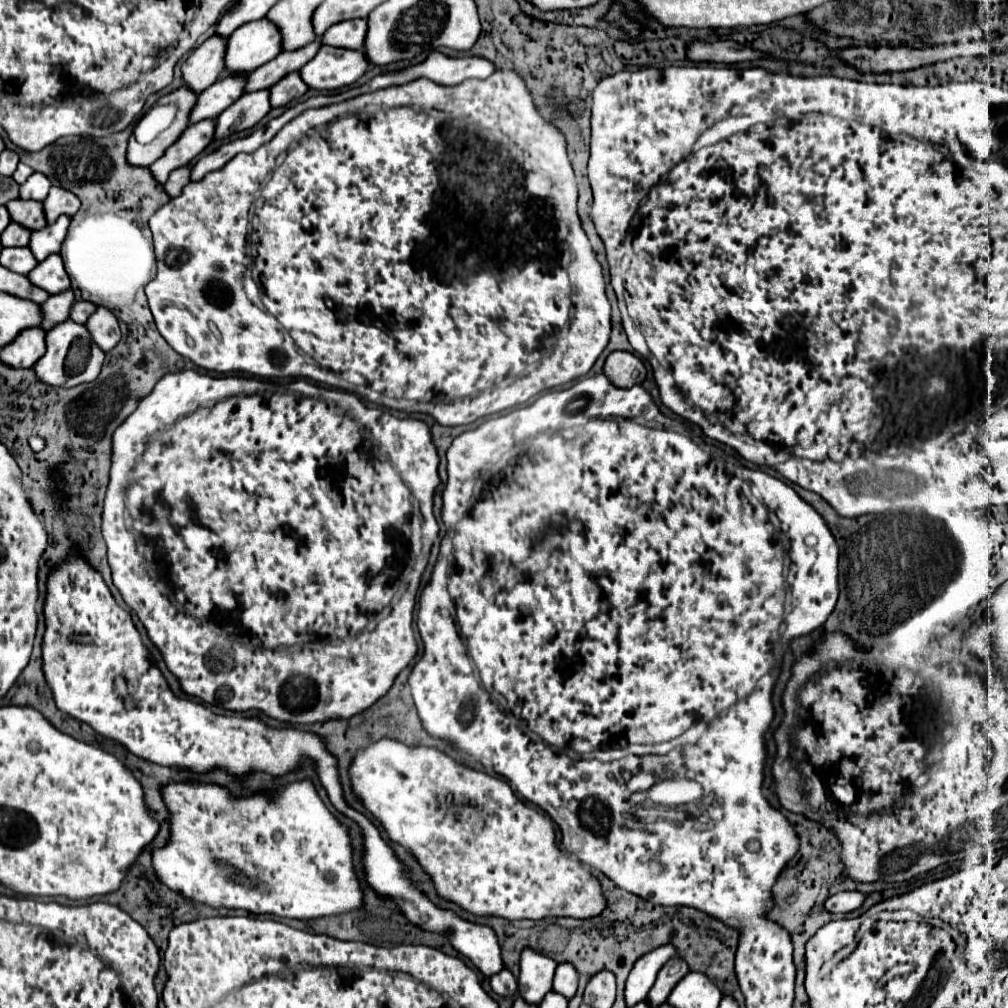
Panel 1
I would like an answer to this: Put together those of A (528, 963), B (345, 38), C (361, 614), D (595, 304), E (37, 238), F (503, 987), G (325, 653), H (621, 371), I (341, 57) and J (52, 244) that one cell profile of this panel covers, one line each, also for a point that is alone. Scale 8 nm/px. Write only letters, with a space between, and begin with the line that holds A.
A
B
C G
D
E J
F
H
I

